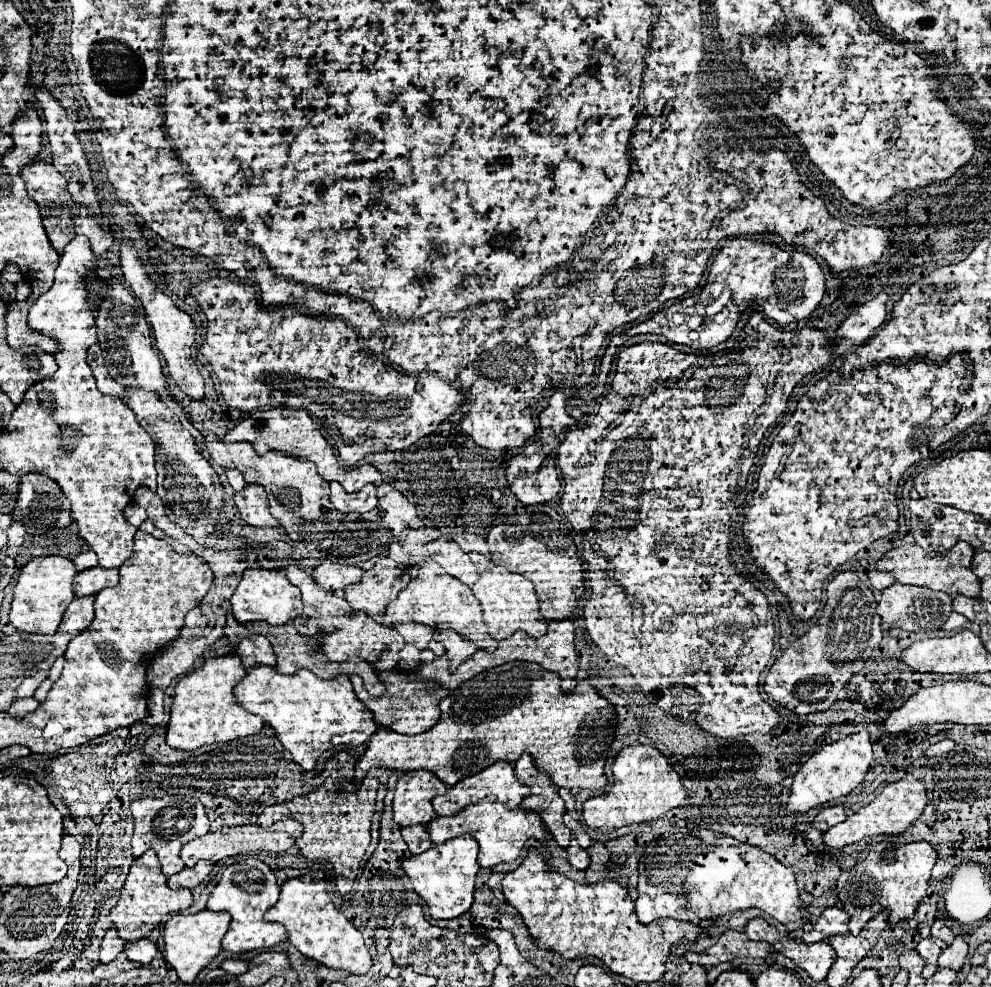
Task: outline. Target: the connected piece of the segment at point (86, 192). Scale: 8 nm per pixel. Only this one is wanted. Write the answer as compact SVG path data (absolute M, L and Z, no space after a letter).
M75 180L75 182L83 182L83 192L71 192L73 201L86 207L100 207L100 202L95 196L95 188L91 188L87 180Z

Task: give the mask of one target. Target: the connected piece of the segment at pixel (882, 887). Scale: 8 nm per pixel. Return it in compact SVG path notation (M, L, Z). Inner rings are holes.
M911 842L911 844L889 844L883 850L877 850L867 860L859 862L851 868L851 876L839 892L841 906L849 914L849 932L859 934L863 924L879 914L881 910L889 910L889 922L897 924L899 920L911 918L917 910L917 904L925 896L931 868L937 862L937 852L929 842Z

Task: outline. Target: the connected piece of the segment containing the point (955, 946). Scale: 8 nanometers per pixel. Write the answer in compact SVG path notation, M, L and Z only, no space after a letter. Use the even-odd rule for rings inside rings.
M957 936L953 940L953 944L949 944L943 950L943 954L939 956L939 966L947 966L947 968L953 968L953 970L961 970L965 958L967 958L967 944L965 944L963 936Z

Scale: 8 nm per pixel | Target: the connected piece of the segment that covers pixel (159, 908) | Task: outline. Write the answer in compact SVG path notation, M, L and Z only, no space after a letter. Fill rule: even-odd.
M147 850L145 854L135 858L135 862L127 874L127 880L121 888L121 896L115 904L115 908L111 908L109 916L123 940L139 940L139 938L147 938L149 932L155 926L159 926L161 918L165 918L167 914L181 912L185 908L189 908L191 904L193 904L191 890L189 888L171 890L167 886L167 876L161 872L155 850Z

